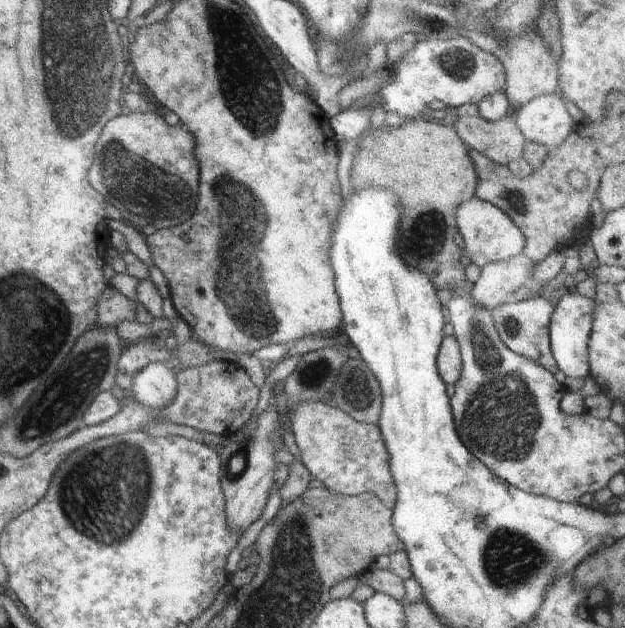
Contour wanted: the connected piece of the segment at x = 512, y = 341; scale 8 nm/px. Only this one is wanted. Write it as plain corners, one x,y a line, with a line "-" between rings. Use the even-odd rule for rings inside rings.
546,295
535,296
532,299
518,302
510,299
491,310
494,328
501,338
501,341
503,341
511,351
536,361
539,365
547,368
552,374
559,370
557,362
550,350
548,327
550,326
553,310
554,307
547,301

